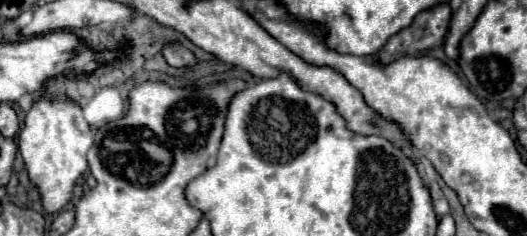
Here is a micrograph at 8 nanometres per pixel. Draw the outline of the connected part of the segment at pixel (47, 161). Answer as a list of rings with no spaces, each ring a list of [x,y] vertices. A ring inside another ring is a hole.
[[[56,97],[52,101],[38,101],[30,107],[26,115],[26,127],[18,137],[18,149],[24,157],[30,181],[38,187],[46,213],[58,213],[72,201],[76,181],[88,169],[86,153],[90,147],[92,131],[76,103]]]

